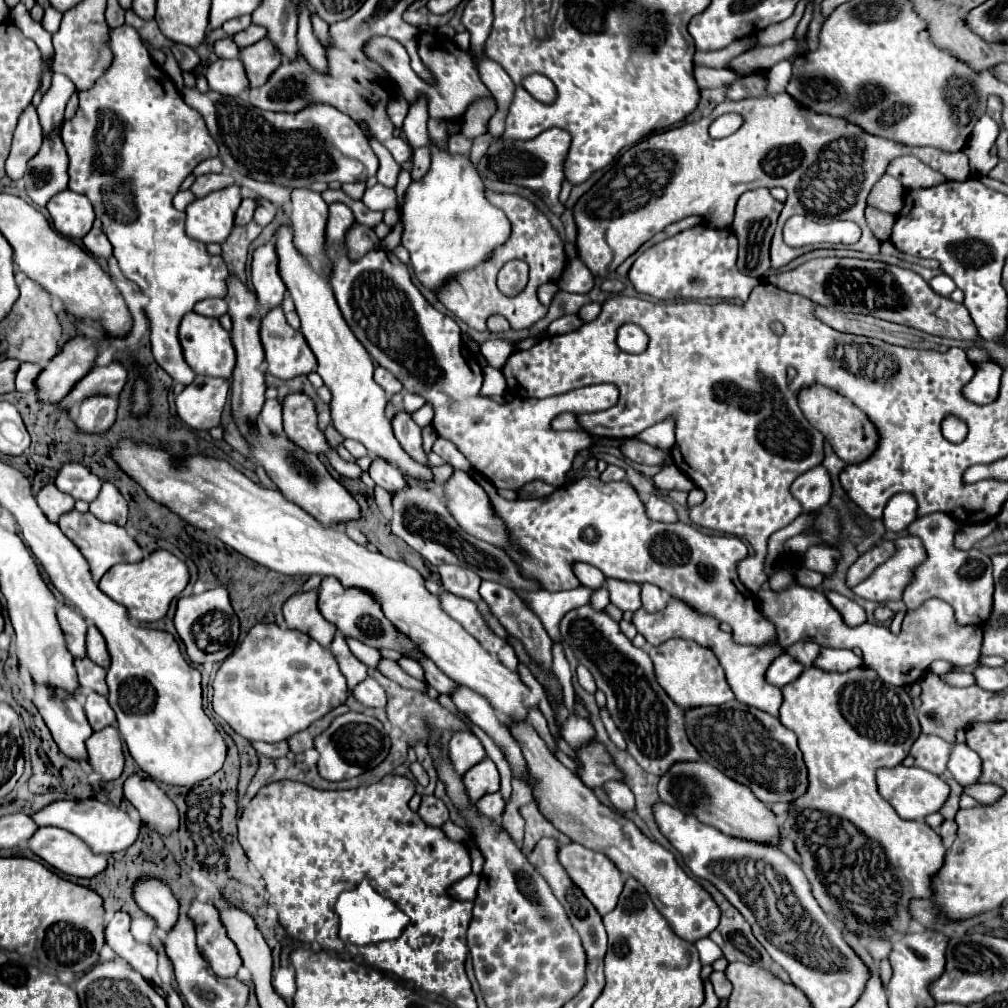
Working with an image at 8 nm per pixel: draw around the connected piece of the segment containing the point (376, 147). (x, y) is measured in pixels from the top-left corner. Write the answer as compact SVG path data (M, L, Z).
M359 125L361 131L365 133L365 137L369 139L369 145L371 149L375 151L377 159L379 159L379 171L377 171L377 181L381 185L387 185L387 187L395 187L395 181L397 181L397 173L399 173L399 165L395 163L395 159L391 157L391 153L387 153L387 149L383 149L383 145L379 145L379 141L375 141L375 137L369 133L367 125Z

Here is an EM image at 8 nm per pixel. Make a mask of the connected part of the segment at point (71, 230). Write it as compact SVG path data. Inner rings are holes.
M65 189L63 193L57 193L47 203L47 211L51 215L53 227L71 239L81 239L89 233L95 213L85 195L79 195L71 189Z

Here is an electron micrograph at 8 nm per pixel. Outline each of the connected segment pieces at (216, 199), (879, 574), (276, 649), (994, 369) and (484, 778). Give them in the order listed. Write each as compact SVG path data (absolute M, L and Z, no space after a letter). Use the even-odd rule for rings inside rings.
M229 185L227 189L219 189L219 191L209 193L207 197L195 199L185 209L185 213L187 213L187 227L185 227L187 235L195 237L197 241L203 241L203 243L223 243L233 229L233 217L235 217L235 211L237 211L241 199L243 199L243 195L241 195L239 185Z
M911 535L895 539L893 545L895 553L891 559L879 565L871 577L855 587L855 593L859 597L875 603L901 599L901 593L911 579L911 569L925 559L925 549L923 543L919 543L919 537Z
M255 623L241 645L221 663L213 681L213 709L239 735L249 741L279 743L305 731L313 721L325 717L331 709L347 701L347 683L337 667L333 653L301 631L281 629L275 623Z
M979 363L977 365L977 373L973 375L973 379L963 387L963 395L977 405L987 405L991 401L997 399L999 395L999 379L1001 379L1003 369L993 363Z
M483 759L463 775L467 799L477 803L483 795L499 791L499 771L491 759Z

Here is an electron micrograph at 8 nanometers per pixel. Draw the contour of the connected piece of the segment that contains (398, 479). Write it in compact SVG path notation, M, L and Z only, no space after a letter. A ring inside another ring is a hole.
M373 459L373 465L369 467L369 475L379 487L387 489L391 495L397 493L399 489L407 487L405 477L395 467L391 467L387 461L383 461L383 459Z

